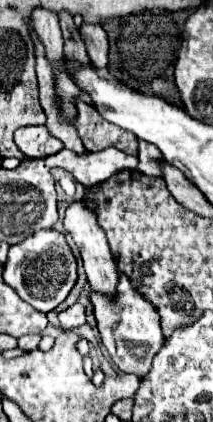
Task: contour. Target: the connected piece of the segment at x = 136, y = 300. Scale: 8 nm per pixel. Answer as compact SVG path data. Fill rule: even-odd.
M121 273L121 283L117 283L117 299L113 299L113 303L109 303L105 295L93 295L93 291L89 291L89 299L93 303L101 341L107 347L113 363L125 373L135 373L137 377L145 377L145 373L149 373L155 353L161 349L165 341L155 307L137 291L137 287L133 287L133 283L129 283L129 277L123 273Z

